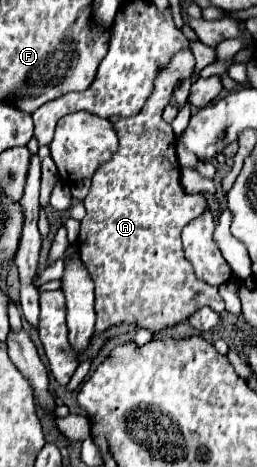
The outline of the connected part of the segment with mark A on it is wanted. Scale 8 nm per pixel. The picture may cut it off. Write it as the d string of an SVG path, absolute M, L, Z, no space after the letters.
M188 48L174 54L174 60L158 72L154 80L154 92L146 100L144 108L130 118L118 118L114 122L114 132L120 140L114 158L92 176L92 188L84 198L86 216L80 220L78 248L90 276L96 284L96 332L100 336L110 326L134 324L138 328L148 328L154 334L170 328L174 324L190 318L198 308L212 308L214 312L224 310L224 302L216 286L206 284L194 276L190 262L184 258L180 232L206 208L206 198L202 194L186 194L180 184L180 164L176 158L176 136L172 126L162 120L162 110L172 98L172 86L178 78L190 78L194 74L194 56Z

